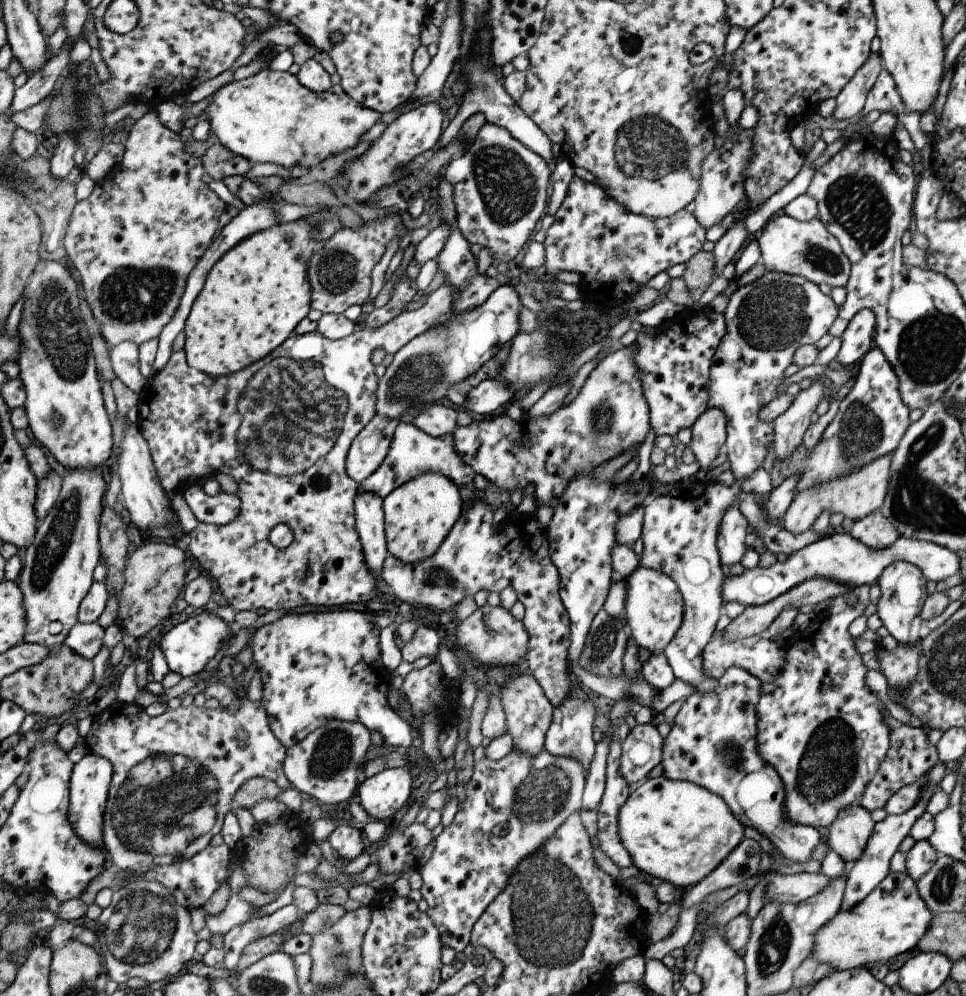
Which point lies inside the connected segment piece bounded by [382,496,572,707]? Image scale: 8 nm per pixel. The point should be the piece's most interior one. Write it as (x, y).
(477, 554)

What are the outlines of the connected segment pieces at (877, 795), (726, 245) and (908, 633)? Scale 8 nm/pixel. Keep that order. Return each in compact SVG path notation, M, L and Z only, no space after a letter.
M886 710L884 724L890 728L890 746L888 746L886 758L880 762L874 778L866 784L862 800L860 800L860 804L870 812L884 809L887 800L892 798L900 788L918 782L932 766L936 766L936 762L939 760L936 746L930 744L926 732L919 724L918 726L902 724L888 710Z
M744 218L734 221L732 226L726 230L724 236L719 237L718 242L715 242L713 255L715 258L714 276L719 276L726 265L738 254L738 250L744 246L746 238L748 238L748 230L746 224L742 222Z
M896 561L889 564L876 581L881 590L880 600L877 604L877 612L882 624L889 634L902 646L914 646L920 642L920 626L922 618L920 612L926 600L927 578L919 568L906 561Z

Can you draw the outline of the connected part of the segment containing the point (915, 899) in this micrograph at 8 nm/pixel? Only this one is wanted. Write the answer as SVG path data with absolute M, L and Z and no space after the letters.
M890 872L853 910L839 910L816 932L811 957L818 964L827 963L840 971L886 962L902 952L914 950L930 922L932 912L918 894L917 881L912 880L908 873Z

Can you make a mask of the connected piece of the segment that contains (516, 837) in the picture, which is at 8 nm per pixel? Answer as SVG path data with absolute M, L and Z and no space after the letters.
M480 745L473 749L473 774L468 784L465 785L466 798L464 802L458 806L458 810L454 815L454 820L448 828L443 828L442 833L436 838L436 844L434 844L434 850L432 851L432 856L426 861L426 864L422 865L422 868L419 868L419 873L422 876L423 885L420 889L420 892L428 903L427 914L432 919L434 926L440 932L441 940L443 946L450 946L454 948L456 952L463 951L468 944L470 944L469 939L473 931L474 923L486 912L486 908L492 904L492 900L506 888L508 884L508 878L512 876L514 868L526 858L530 856L532 852L536 852L550 836L556 834L556 830L566 822L568 816L572 816L574 812L578 812L582 808L582 797L586 784L587 775L584 774L584 768L582 764L576 760L576 758L566 758L566 756L554 756L551 755L546 748L542 748L542 752L538 756L530 756L530 754L522 754L522 752L513 752L508 753L504 758L494 761L490 760L485 754L485 745Z

